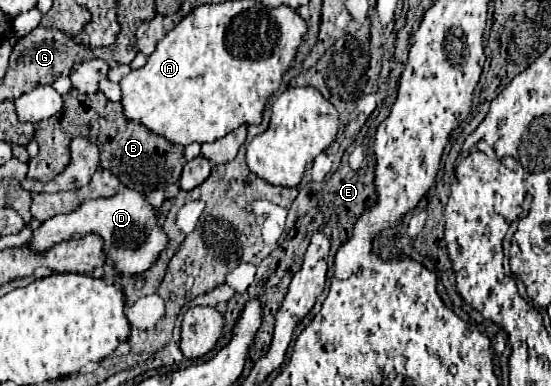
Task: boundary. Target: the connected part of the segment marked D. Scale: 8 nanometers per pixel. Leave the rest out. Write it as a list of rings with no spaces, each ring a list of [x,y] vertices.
[[[121,189],[113,197],[97,197],[89,199],[83,205],[79,205],[75,211],[65,215],[55,215],[47,219],[33,235],[31,247],[37,251],[47,251],[53,243],[61,243],[67,239],[79,239],[87,233],[95,233],[103,239],[103,253],[107,263],[113,265],[113,269],[121,277],[135,277],[145,271],[149,271],[161,251],[169,245],[169,237],[159,223],[157,209],[147,201],[147,195],[135,189]]]

